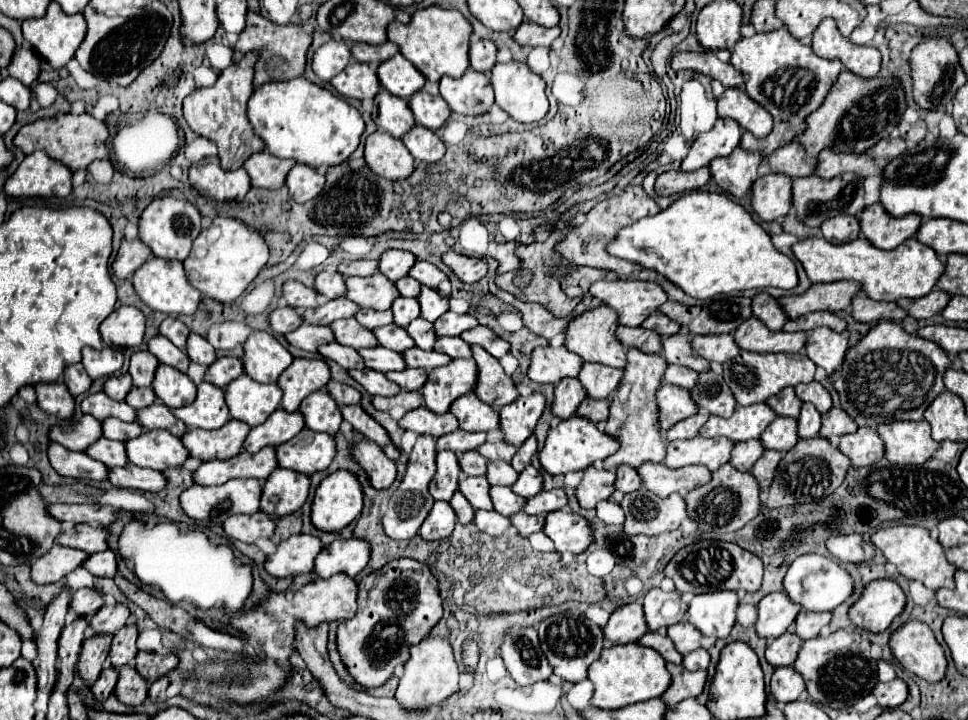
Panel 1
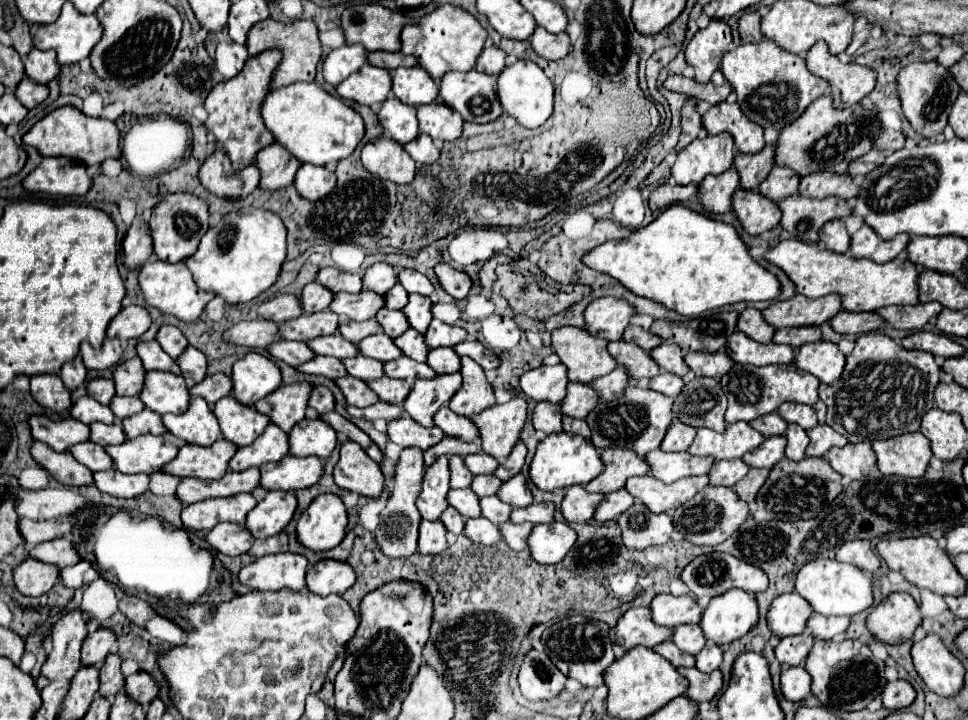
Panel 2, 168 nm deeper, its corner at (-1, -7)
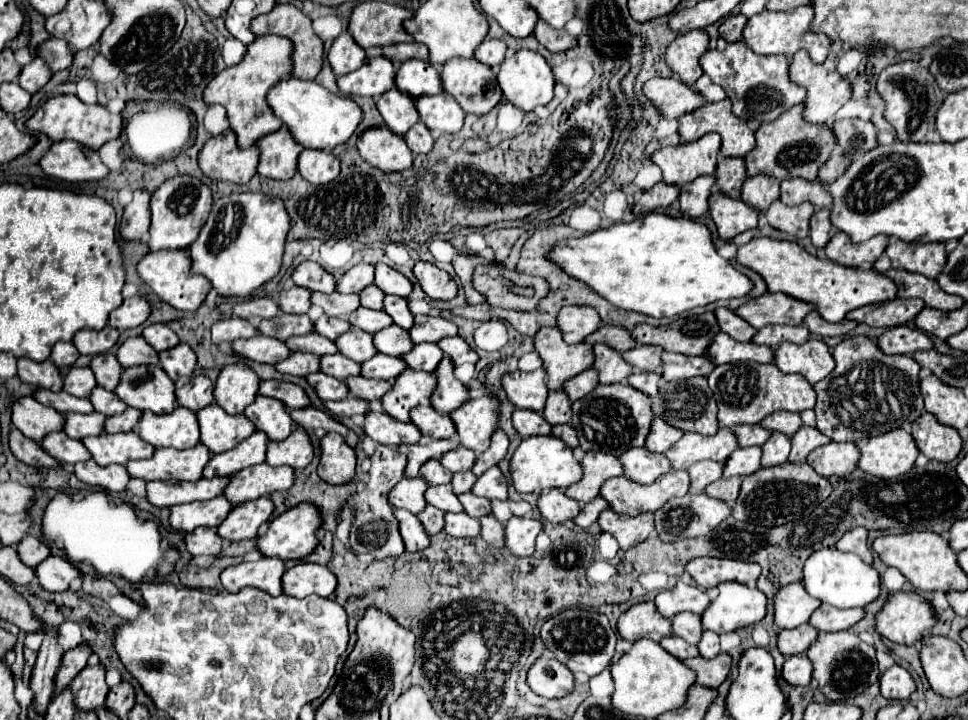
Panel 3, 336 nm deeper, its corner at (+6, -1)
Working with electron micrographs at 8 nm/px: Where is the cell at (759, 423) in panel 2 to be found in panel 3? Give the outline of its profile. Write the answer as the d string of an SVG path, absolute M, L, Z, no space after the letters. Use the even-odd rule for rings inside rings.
M739 424L733 428L733 432L737 432L739 446L763 446L771 436L771 430L763 428L761 424Z

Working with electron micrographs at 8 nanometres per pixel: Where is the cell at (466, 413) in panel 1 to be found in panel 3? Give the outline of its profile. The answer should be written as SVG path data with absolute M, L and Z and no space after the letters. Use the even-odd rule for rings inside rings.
M421 404L413 408L413 424L421 430L421 434L431 436L431 438L453 438L457 434L457 428L453 420L447 414L437 412L431 408L431 404Z

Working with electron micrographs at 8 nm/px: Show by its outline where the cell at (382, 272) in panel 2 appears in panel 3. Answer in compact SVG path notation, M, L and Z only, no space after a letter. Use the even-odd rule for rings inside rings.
M357 264L337 280L337 292L343 292L343 294L361 292L363 288L371 286L373 280L375 280L375 266L373 264Z

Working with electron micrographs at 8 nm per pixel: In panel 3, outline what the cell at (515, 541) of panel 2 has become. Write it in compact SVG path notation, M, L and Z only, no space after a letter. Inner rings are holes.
M483 516L481 518L481 536L485 538L487 544L495 546L495 548L501 548L505 546L505 532L503 532L503 524L499 520L495 520L495 516Z

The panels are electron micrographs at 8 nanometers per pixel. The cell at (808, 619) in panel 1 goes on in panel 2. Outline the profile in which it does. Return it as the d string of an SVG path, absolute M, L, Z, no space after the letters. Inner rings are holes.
M814 614L808 620L808 628L812 630L814 638L818 638L818 640L832 640L832 638L844 634L848 624L850 624L850 618L844 618L844 616Z

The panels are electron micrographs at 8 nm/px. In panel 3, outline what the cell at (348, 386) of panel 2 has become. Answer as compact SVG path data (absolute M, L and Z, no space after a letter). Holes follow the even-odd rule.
M315 372L307 376L309 384L317 390L321 400L345 400L349 396L349 388L343 380L337 380L333 376L327 376L323 372Z

